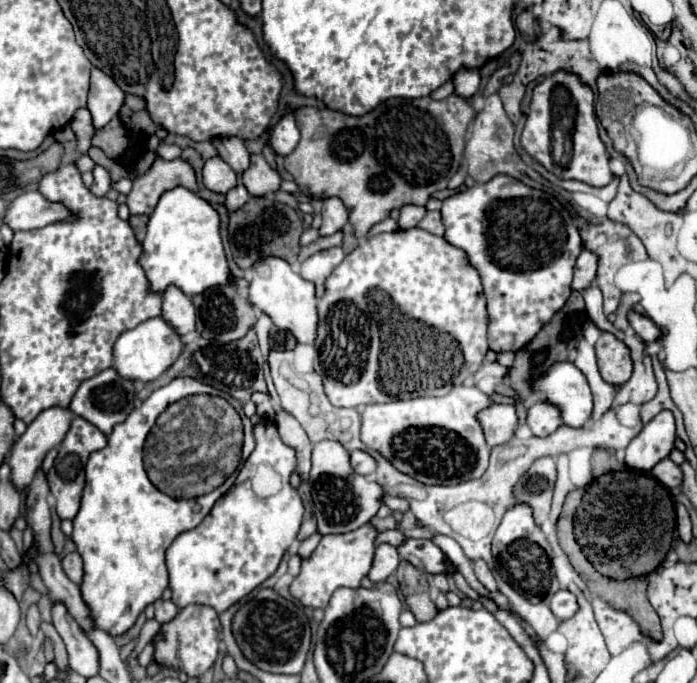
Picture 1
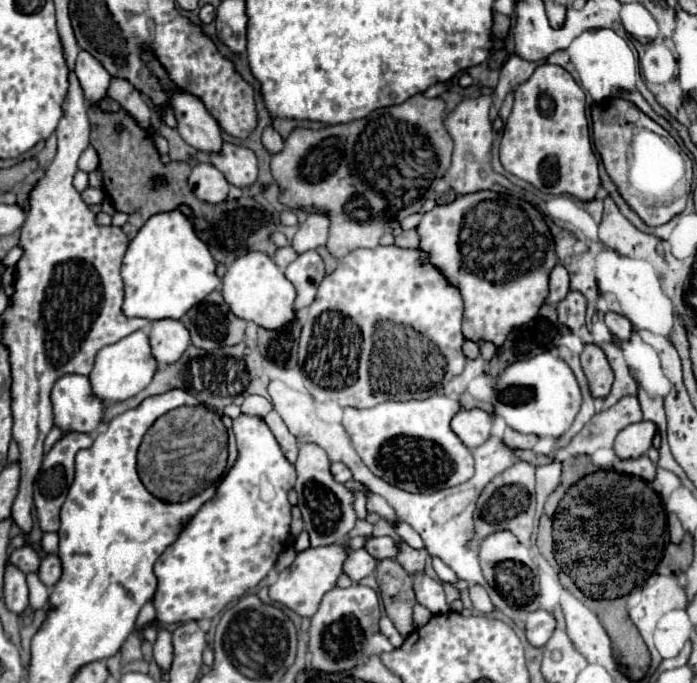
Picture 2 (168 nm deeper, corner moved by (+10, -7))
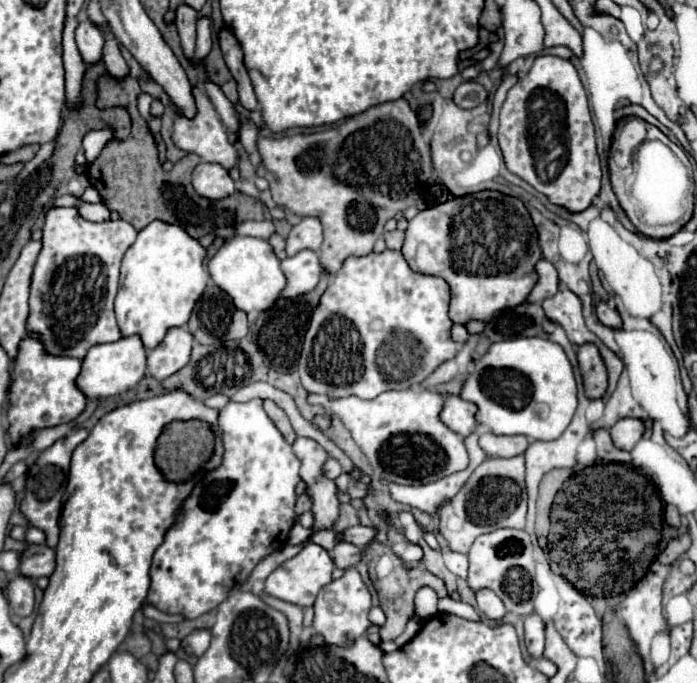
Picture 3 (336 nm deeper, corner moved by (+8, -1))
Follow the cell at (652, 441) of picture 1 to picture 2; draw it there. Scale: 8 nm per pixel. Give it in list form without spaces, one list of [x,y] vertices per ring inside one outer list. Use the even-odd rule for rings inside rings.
[[[653,421],[633,423],[617,435],[613,449],[619,459],[639,459],[647,455],[647,451],[653,447],[655,433],[657,433],[657,425]]]

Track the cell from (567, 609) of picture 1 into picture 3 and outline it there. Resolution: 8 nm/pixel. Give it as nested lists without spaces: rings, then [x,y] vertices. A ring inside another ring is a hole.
[[[529,615],[525,617],[525,645],[527,651],[533,659],[539,659],[543,655],[543,645],[545,645],[545,625],[539,615]]]

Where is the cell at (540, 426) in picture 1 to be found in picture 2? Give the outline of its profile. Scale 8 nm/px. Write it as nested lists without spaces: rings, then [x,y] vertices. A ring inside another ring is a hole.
[[[507,429],[503,435],[503,441],[511,449],[533,449],[533,445],[539,441],[539,437],[537,435],[525,435],[525,433],[519,433],[515,429]]]

